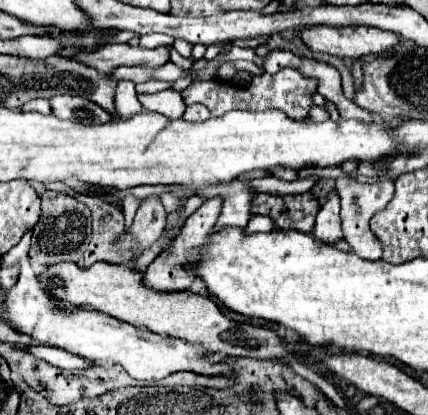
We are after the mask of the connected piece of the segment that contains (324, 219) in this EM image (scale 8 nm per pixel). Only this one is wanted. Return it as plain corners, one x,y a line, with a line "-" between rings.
330,190
318,216
316,216
316,224
314,224
314,232
316,238
322,238
322,242
332,242
336,244
336,240
342,238
342,230
340,230
340,196
338,190

